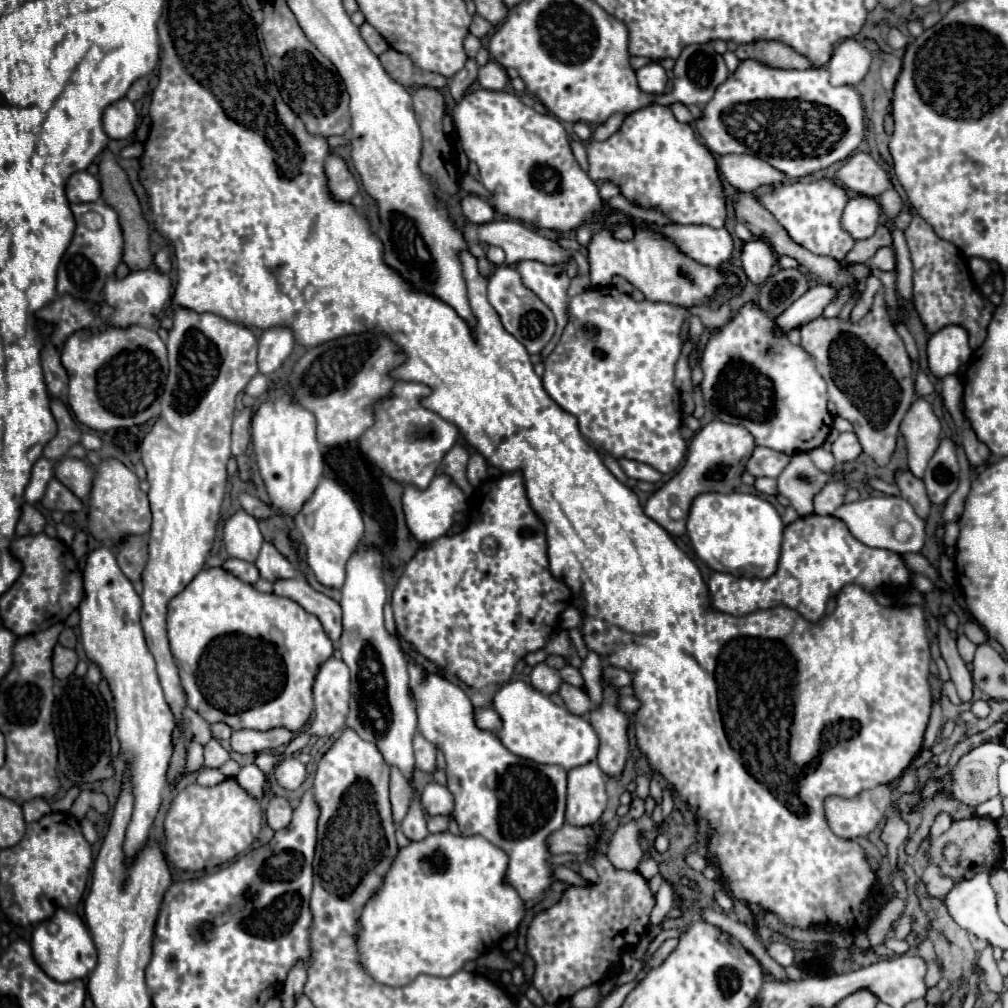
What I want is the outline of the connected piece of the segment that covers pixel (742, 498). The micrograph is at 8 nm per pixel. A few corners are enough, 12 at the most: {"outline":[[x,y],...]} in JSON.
{"outline":[[756,494],[694,498],[688,538],[716,572],[768,578],[784,522]]}

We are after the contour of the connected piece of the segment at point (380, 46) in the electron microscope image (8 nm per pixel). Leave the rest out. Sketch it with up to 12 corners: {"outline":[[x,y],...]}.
{"outline":[[360,26],[368,48],[380,56],[388,50],[386,40],[370,26]]}

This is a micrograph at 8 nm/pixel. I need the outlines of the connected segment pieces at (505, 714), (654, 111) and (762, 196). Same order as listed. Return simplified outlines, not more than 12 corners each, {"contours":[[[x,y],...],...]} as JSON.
{"contours":[[[532,684],[500,686],[490,706],[512,754],[564,770],[596,760],[584,716]],[[668,106],[590,140],[588,176],[676,224],[722,228],[714,156]],[[828,178],[752,192],[788,236],[842,260],[848,194]]]}

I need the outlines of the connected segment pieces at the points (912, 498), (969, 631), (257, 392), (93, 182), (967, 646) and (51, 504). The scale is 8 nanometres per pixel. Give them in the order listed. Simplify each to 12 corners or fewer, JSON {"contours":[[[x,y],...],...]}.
{"contours":[[[904,472],[898,478],[902,498],[922,520],[930,516],[924,482]],[[976,622],[964,624],[964,634],[974,642],[986,642],[986,632]],[[262,374],[250,380],[244,388],[248,396],[258,398],[268,388],[268,378]],[[76,172],[66,184],[70,202],[96,202],[100,182]],[[962,634],[958,652],[964,662],[972,662],[976,646]],[[56,478],[48,484],[42,506],[78,512],[82,502]]]}

